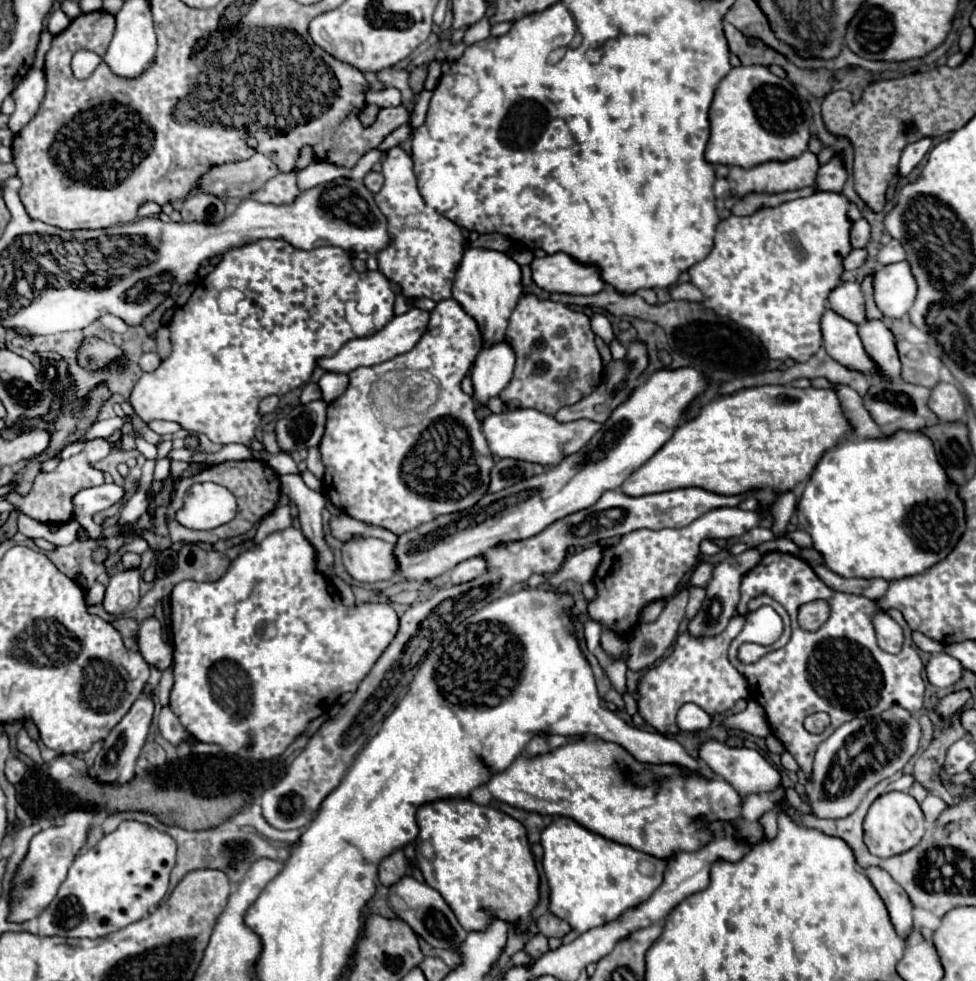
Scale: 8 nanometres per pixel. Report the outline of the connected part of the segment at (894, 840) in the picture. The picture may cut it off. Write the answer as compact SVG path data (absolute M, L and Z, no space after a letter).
M891 791L873 801L869 807L869 813L865 817L865 845L867 849L877 857L893 857L899 853L905 853L907 849L915 847L925 831L925 817L919 807L919 803L909 795L901 791Z

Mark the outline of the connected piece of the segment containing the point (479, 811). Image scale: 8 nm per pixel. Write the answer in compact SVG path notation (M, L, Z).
M455 797L421 805L417 811L417 825L419 825L417 843L429 841L435 849L433 859L423 857L421 851L417 849L419 869L427 885L437 889L441 897L447 901L447 905L451 905L451 911L455 913L463 929L483 931L493 917L501 917L517 925L519 931L527 929L527 923L531 921L531 909L539 899L539 873L535 869L525 827L517 819L509 817L507 813L491 805L487 807L477 805L469 797Z

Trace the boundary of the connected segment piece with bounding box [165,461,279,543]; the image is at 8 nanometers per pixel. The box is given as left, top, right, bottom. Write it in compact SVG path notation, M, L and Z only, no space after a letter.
M225 461L225 463L219 463L219 465L211 465L207 469L203 469L199 473L199 479L197 477L191 477L191 479L185 479L181 481L179 485L191 485L191 483L197 483L197 481L213 481L213 483L219 483L223 487L227 487L235 499L237 499L237 515L233 517L233 521L221 525L221 527L215 527L215 529L209 529L209 531L193 531L193 529L187 529L183 527L181 523L175 521L173 517L173 511L175 511L175 503L173 503L173 509L169 511L169 515L165 517L165 523L167 523L167 529L169 529L169 537L173 543L177 541L191 541L191 543L197 543L197 541L203 541L203 543L215 543L219 539L227 539L227 537L233 537L233 535L243 535L247 533L259 519L263 519L269 511L273 511L277 499L279 499L279 477L277 473L265 465L263 461Z

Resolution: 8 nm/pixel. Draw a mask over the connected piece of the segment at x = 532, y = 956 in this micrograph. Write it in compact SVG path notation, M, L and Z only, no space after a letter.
M537 933L537 935L529 937L529 939L527 939L527 943L523 945L523 951L529 955L529 961L539 959L543 953L547 953L547 951L549 951L547 937L545 937L545 935L541 935L541 933Z

